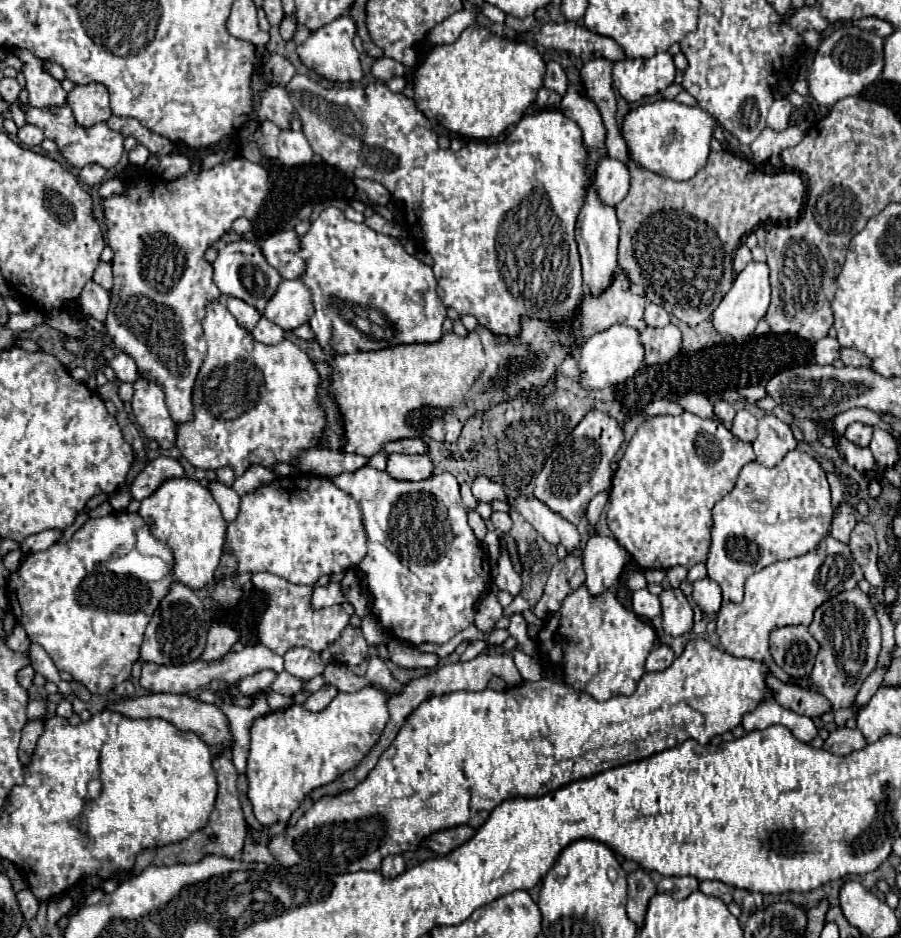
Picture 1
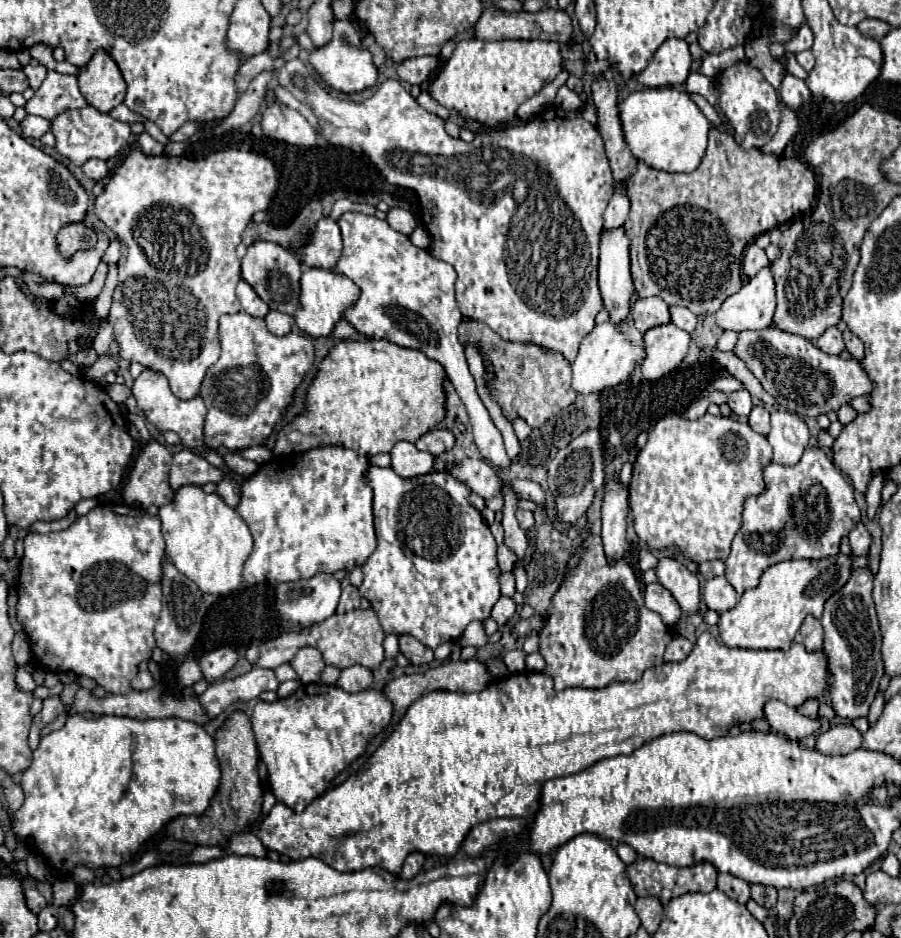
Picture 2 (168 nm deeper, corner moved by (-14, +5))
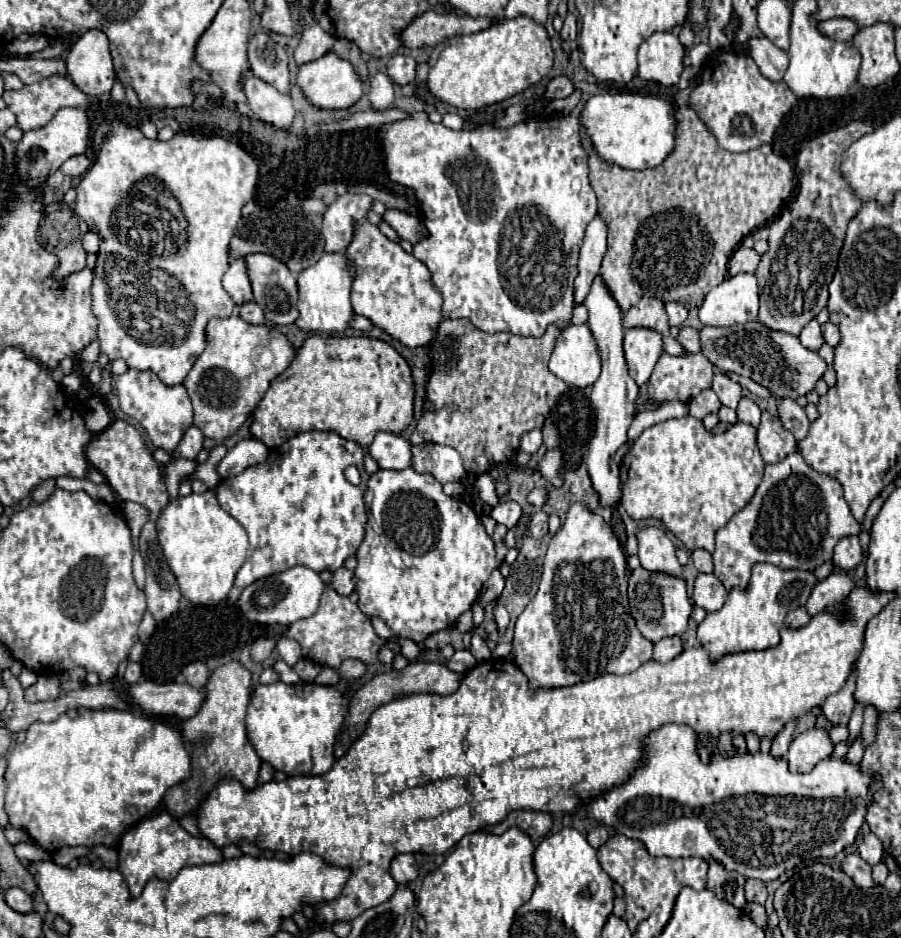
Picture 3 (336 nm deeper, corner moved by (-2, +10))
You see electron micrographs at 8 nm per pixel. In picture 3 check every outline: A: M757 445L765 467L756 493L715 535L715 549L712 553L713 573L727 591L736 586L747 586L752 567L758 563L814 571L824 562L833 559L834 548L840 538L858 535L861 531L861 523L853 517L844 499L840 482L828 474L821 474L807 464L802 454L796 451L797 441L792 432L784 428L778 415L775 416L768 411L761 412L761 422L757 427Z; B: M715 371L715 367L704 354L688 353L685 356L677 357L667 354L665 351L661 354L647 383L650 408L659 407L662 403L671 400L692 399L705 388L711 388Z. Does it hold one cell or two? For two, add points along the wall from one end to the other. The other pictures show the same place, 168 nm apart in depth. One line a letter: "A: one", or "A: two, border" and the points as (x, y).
A: two, border (795, 451), (788, 453), (779, 461), (765, 464)
B: one

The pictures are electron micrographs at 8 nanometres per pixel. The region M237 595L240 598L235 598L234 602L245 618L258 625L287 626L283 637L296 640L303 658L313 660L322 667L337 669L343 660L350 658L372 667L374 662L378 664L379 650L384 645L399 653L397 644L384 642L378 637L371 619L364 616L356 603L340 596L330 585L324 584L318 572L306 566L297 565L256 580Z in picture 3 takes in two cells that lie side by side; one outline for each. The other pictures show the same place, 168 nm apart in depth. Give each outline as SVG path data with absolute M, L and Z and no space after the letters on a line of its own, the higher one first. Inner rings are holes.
M297 565L256 580L238 592L237 595L240 595L240 598L235 598L234 602L251 623L265 626L280 624L288 627L298 620L310 618L317 612L326 587L318 572L306 566Z
M327 585L322 593L319 608L310 618L298 620L288 626L283 637L296 640L302 649L303 658L313 660L320 666L328 666L337 669L340 663L347 659L358 659L364 665L372 667L378 664L380 647L386 645L394 653L399 653L399 647L395 643L384 642L376 634L371 619L364 616L356 603L350 598L340 596Z

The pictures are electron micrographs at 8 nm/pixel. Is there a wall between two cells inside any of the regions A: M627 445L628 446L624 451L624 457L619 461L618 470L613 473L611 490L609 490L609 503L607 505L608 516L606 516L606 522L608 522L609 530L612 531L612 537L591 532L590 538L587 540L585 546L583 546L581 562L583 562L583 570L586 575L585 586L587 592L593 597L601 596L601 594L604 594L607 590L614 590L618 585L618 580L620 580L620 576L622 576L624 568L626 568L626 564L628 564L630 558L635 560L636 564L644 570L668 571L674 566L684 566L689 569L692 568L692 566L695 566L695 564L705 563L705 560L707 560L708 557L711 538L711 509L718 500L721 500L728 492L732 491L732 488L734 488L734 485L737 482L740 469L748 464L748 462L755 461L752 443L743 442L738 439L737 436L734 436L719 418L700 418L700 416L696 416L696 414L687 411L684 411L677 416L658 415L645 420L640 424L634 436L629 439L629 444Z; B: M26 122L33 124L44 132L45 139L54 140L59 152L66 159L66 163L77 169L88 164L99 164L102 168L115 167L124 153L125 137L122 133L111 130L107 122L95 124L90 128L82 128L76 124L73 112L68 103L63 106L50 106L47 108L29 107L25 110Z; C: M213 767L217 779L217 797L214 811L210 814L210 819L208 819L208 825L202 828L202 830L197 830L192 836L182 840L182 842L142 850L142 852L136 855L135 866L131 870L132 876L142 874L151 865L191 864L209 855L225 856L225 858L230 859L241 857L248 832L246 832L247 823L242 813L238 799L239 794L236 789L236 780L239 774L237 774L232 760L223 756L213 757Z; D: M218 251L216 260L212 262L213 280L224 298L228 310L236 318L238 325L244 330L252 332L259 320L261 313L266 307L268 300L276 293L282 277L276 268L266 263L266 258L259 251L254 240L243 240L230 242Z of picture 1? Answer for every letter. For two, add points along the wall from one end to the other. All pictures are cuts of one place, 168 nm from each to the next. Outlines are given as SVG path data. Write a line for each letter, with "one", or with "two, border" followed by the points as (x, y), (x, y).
A: two, border (612, 535), (622, 546), (630, 557)
B: one
C: one
D: two, border (224, 300), (227, 297), (237, 297), (253, 305), (261, 312)

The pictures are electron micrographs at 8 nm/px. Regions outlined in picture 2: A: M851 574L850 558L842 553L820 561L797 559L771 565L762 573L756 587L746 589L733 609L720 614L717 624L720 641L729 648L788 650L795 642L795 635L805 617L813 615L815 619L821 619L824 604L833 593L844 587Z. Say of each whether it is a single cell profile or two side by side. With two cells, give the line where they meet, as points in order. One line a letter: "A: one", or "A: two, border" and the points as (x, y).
A: one

